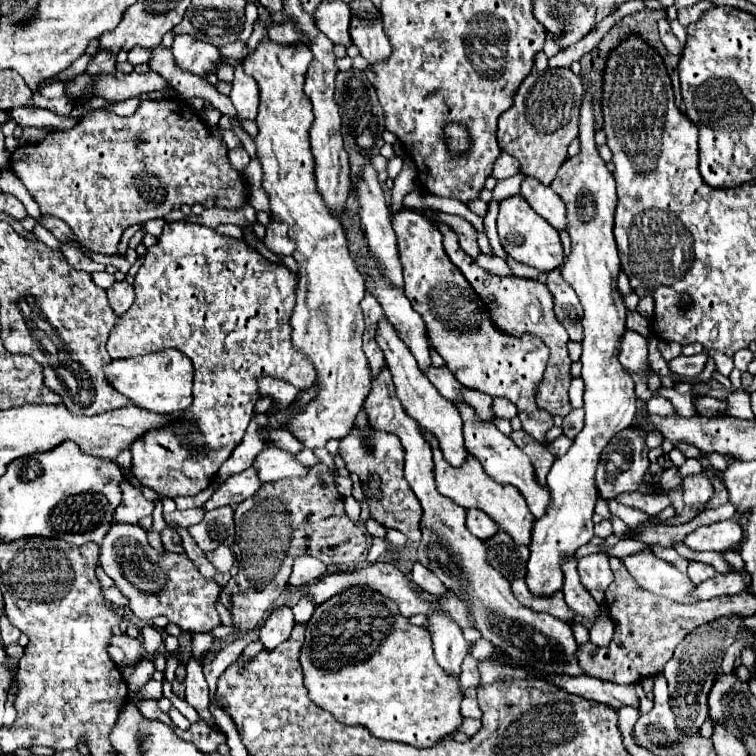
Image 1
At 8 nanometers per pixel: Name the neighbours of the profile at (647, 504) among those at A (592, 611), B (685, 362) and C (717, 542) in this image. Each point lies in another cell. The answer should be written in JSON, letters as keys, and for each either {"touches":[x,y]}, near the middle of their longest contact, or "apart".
{"A":"apart","B":"apart","C":"apart"}

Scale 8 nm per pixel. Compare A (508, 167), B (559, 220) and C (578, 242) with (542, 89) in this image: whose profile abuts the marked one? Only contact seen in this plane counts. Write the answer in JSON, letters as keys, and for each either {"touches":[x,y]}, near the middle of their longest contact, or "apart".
{"A":{"touches":[513,157]},"B":{"touches":[537,179]},"C":{"touches":[579,114]}}

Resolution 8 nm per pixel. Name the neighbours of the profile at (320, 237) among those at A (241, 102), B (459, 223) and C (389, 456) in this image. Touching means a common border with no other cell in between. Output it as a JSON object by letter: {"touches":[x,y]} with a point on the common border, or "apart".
{"A":{"touches":[257,88]},"B":"apart","C":{"touches":[348,433]}}

